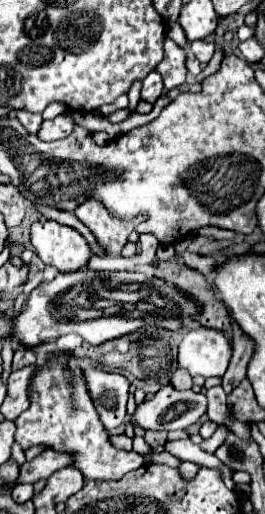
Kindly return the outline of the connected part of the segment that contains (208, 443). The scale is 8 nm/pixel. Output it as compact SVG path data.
M221 425L221 427L217 427L217 431L215 431L209 439L205 439L205 441L201 443L201 449L203 449L203 451L207 451L207 453L215 453L215 449L223 443L225 435L227 435L227 429L225 429L223 425Z

